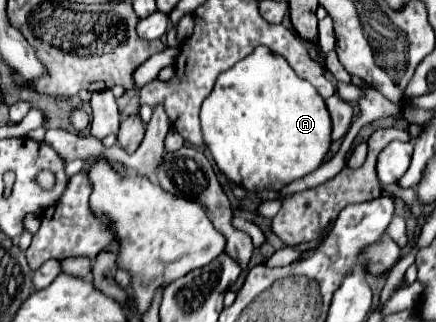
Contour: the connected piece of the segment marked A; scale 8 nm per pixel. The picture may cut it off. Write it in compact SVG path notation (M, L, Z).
M257 47L233 69L221 73L211 95L201 105L201 131L219 171L247 191L279 191L295 179L315 171L331 145L331 117L319 93L297 77L291 65L265 47Z

